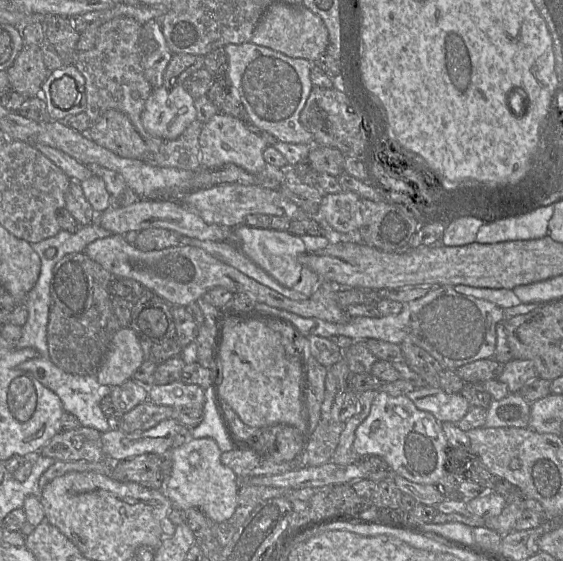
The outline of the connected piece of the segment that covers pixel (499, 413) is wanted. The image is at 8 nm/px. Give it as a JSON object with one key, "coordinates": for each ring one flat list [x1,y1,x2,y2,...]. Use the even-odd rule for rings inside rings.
{"coordinates":[[509,393,505,398,490,404,484,427,527,428,530,420,531,403,526,402,518,393]]}

